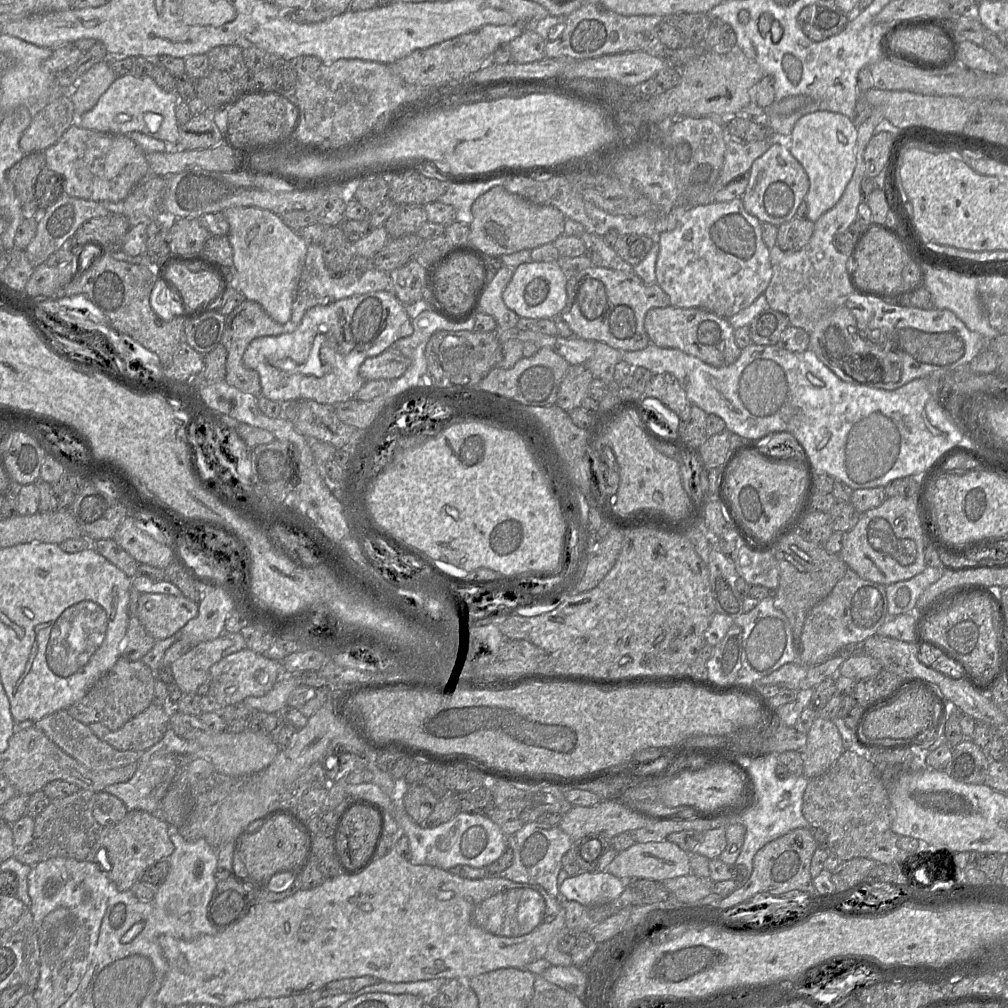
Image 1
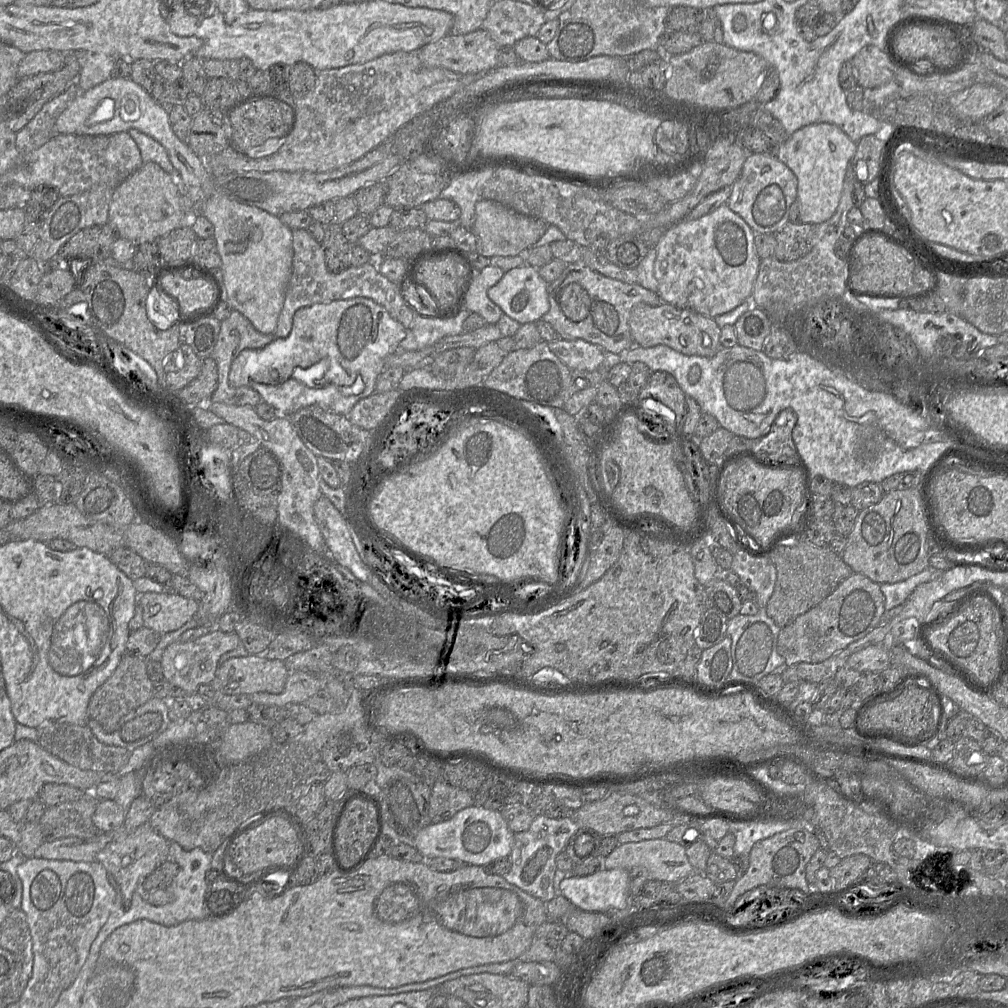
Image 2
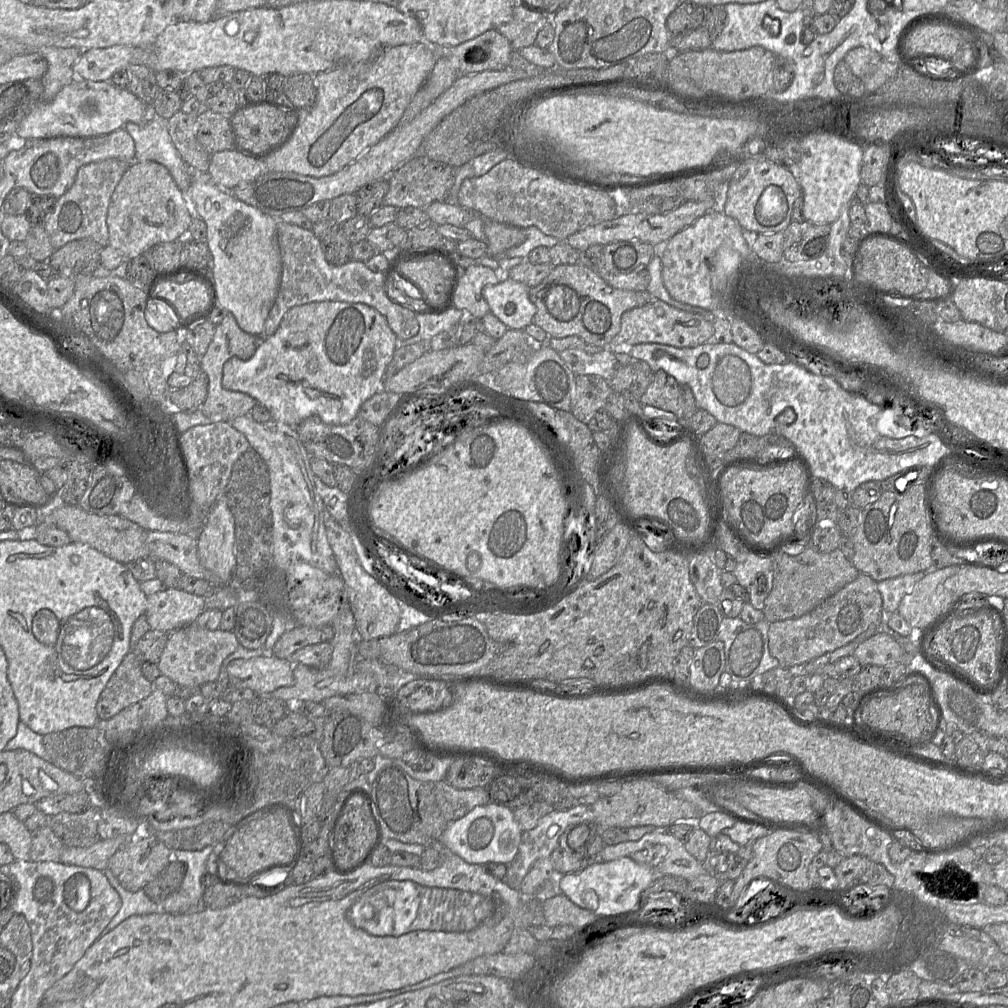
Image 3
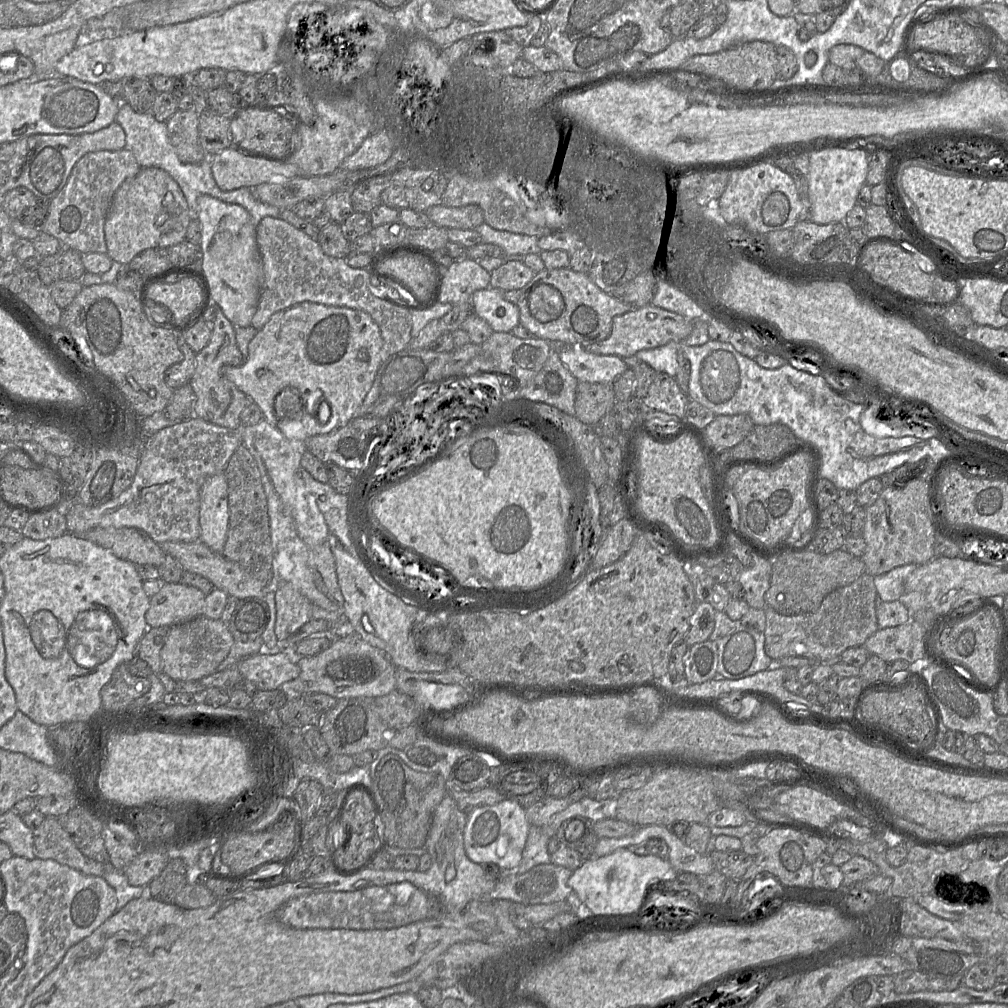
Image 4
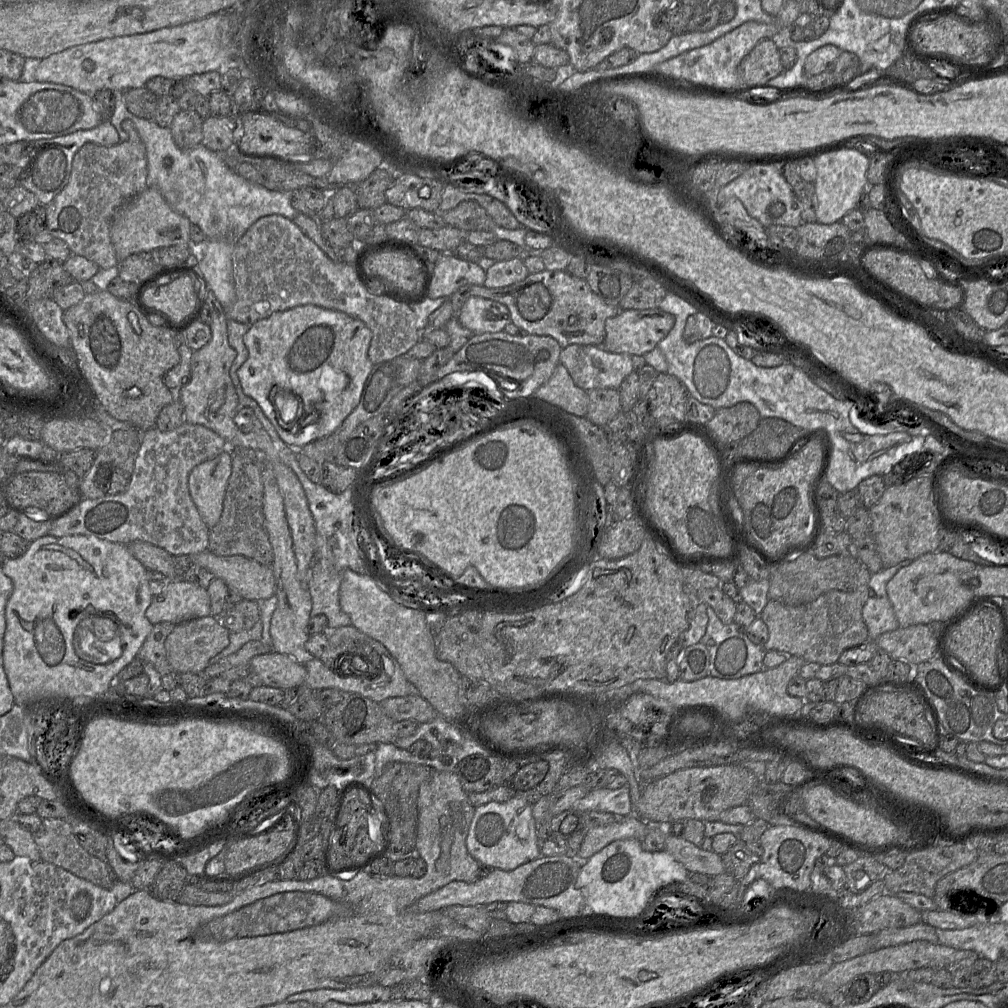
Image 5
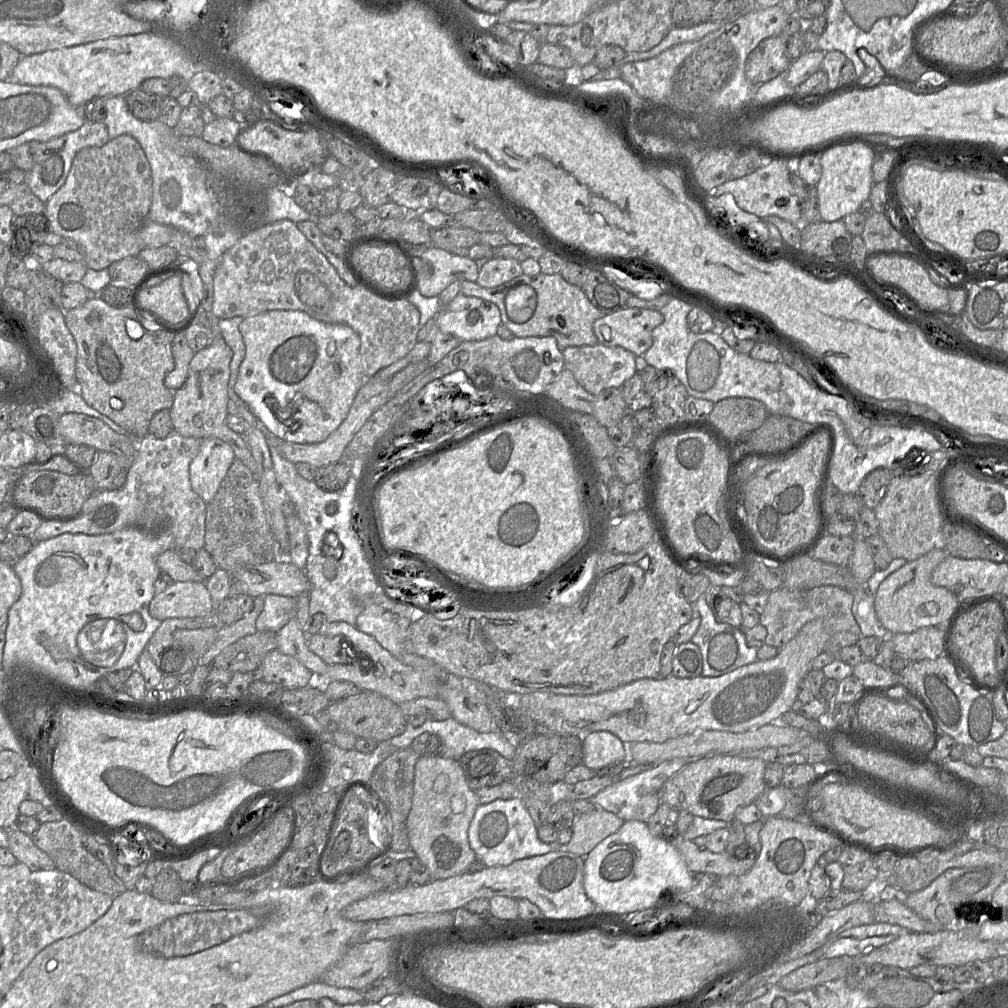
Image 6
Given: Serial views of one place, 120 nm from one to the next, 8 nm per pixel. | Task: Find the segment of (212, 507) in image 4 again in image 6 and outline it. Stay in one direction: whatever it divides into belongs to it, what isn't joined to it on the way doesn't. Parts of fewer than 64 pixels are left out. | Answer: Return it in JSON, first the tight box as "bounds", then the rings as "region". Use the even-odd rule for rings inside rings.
{"bounds":[190,438,235,504],"region":[[[218,438],[202,439],[199,452],[190,464],[190,482],[206,504],[214,498],[235,459],[228,443]]]}

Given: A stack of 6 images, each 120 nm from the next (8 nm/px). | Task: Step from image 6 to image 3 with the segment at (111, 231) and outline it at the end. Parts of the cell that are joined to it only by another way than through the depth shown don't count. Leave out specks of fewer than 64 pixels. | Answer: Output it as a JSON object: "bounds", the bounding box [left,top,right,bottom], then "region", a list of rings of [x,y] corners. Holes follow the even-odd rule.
{"bounds":[44,158,130,250],"region":[[[111,158],[89,163],[78,170],[73,185],[56,200],[53,212],[44,224],[55,250],[71,241],[84,238],[90,238],[102,247],[108,245],[106,219],[111,196],[130,165],[129,162]]]}

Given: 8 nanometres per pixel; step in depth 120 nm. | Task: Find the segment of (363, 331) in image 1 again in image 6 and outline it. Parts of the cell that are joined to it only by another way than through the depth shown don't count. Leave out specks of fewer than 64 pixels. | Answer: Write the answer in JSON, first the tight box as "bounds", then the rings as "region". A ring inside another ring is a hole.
{"bounds":[235,310,366,444],"region":[[[272,310],[247,316],[239,330],[246,355],[235,384],[237,395],[259,422],[279,439],[298,444],[326,440],[346,419],[366,380],[361,365],[359,335],[346,324],[327,324],[297,310]]]}

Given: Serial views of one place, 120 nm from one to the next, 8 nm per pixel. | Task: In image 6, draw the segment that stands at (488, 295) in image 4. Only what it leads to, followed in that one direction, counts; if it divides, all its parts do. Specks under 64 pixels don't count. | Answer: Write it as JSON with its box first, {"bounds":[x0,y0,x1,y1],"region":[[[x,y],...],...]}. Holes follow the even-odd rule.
{"bounds":[435,293,501,341],"region":[[[459,293],[447,306],[441,308],[435,321],[444,334],[451,334],[461,341],[479,341],[496,335],[501,316],[494,303]]]}

